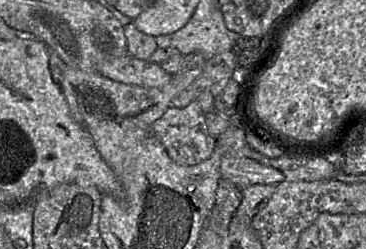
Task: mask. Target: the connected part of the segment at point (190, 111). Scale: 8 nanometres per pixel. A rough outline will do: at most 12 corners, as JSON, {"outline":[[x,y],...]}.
{"outline":[[197,100],[170,106],[151,126],[169,157],[207,160],[216,138]]}

